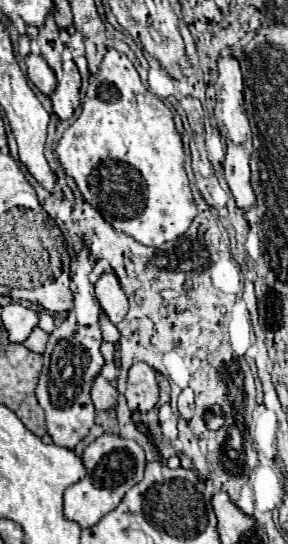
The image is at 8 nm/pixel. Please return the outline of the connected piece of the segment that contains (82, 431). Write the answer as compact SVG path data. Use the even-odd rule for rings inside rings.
M81 251L79 259L75 263L75 275L73 275L73 303L75 303L75 307L69 311L69 315L61 323L61 327L57 327L51 333L51 337L49 337L47 349L43 353L43 371L41 371L39 385L37 385L37 401L43 407L45 417L47 417L47 433L53 437L55 445L61 445L61 447L67 447L67 449L75 449L75 445L93 427L95 407L93 407L93 401L89 397L89 391L91 391L93 377L103 367L103 357L101 357L101 351L99 351L99 345L101 345L101 331L99 331L99 313L101 313L101 307L99 307L97 299L95 299L93 285L87 279L87 275L91 271L91 267L89 269L85 267L87 257L89 257L87 251Z

